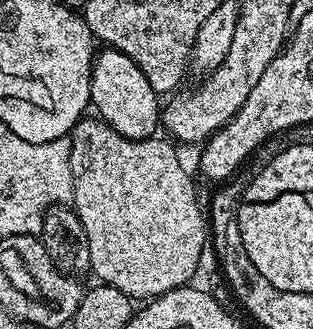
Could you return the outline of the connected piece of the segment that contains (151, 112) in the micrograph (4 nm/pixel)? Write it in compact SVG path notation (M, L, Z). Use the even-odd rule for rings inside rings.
M106 46L94 57L94 69L90 75L90 102L93 111L107 124L129 140L148 140L160 128L159 93L152 90L148 78L144 78L144 70L128 58L128 54L117 52L115 48Z

